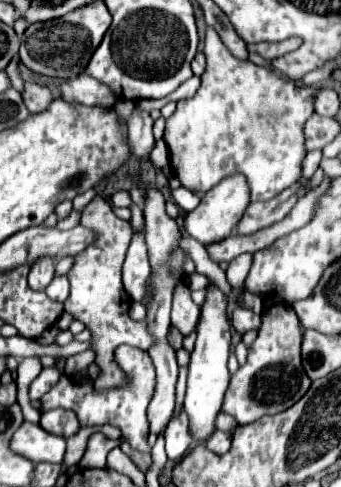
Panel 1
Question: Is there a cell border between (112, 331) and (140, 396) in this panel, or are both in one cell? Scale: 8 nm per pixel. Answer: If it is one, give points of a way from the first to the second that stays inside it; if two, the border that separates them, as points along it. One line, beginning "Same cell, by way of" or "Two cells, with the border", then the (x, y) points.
Two cells, with the border (94, 383), (97, 389), (113, 388), (117, 385), (125, 384), (125, 374), (114, 360), (114, 350), (118, 346), (135, 345), (148, 351)

